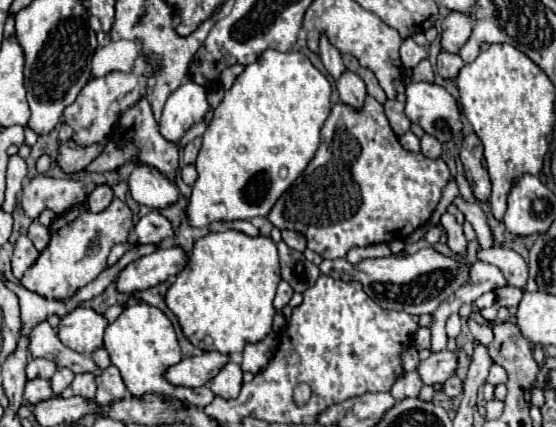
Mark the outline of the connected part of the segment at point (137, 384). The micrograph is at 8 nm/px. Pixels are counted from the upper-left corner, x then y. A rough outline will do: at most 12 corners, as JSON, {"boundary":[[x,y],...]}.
{"boundary":[[127,304],[103,346],[133,396],[175,394],[205,408],[207,386],[163,382],[179,362],[171,320]]}

